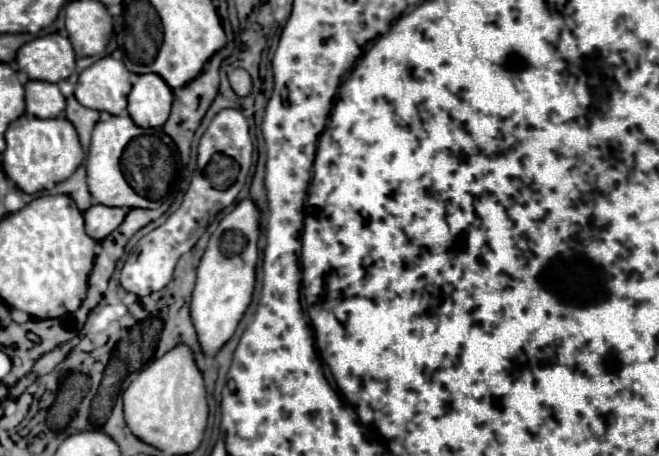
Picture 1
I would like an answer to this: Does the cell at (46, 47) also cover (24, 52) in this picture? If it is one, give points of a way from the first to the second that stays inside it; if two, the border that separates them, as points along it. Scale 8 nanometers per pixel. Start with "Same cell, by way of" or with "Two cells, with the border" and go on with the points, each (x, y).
Same cell, by way of (35, 44)

